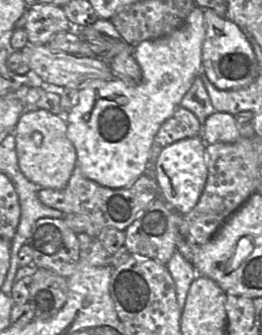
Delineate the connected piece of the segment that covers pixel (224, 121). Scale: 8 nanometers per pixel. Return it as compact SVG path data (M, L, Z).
M216 111L202 125L201 137L207 144L233 143L242 137L242 132L235 115Z

